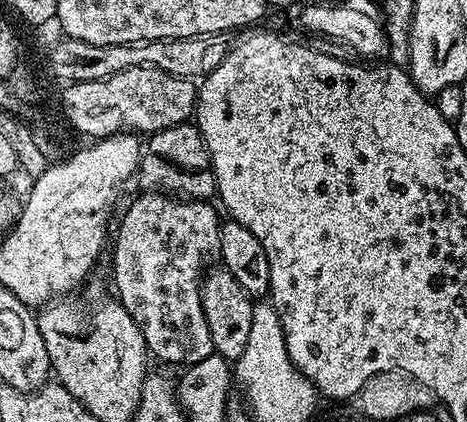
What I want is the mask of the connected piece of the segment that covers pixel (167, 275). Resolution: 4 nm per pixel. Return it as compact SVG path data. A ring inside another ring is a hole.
M158 192L140 193L140 198L128 208L123 214L123 219L119 222L119 231L114 231L113 242L115 238L115 251L111 254L111 270L115 273L115 290L119 302L133 316L133 324L141 328L141 336L145 336L150 357L152 359L160 358L163 362L172 362L179 368L186 368L197 364L198 361L204 360L210 354L215 353L213 348L213 336L209 336L209 324L205 324L205 312L203 311L203 280L212 265L211 261L219 258L219 249L221 248L221 217L220 211L211 207L212 203L207 200L184 200L178 196L170 194L161 194Z

